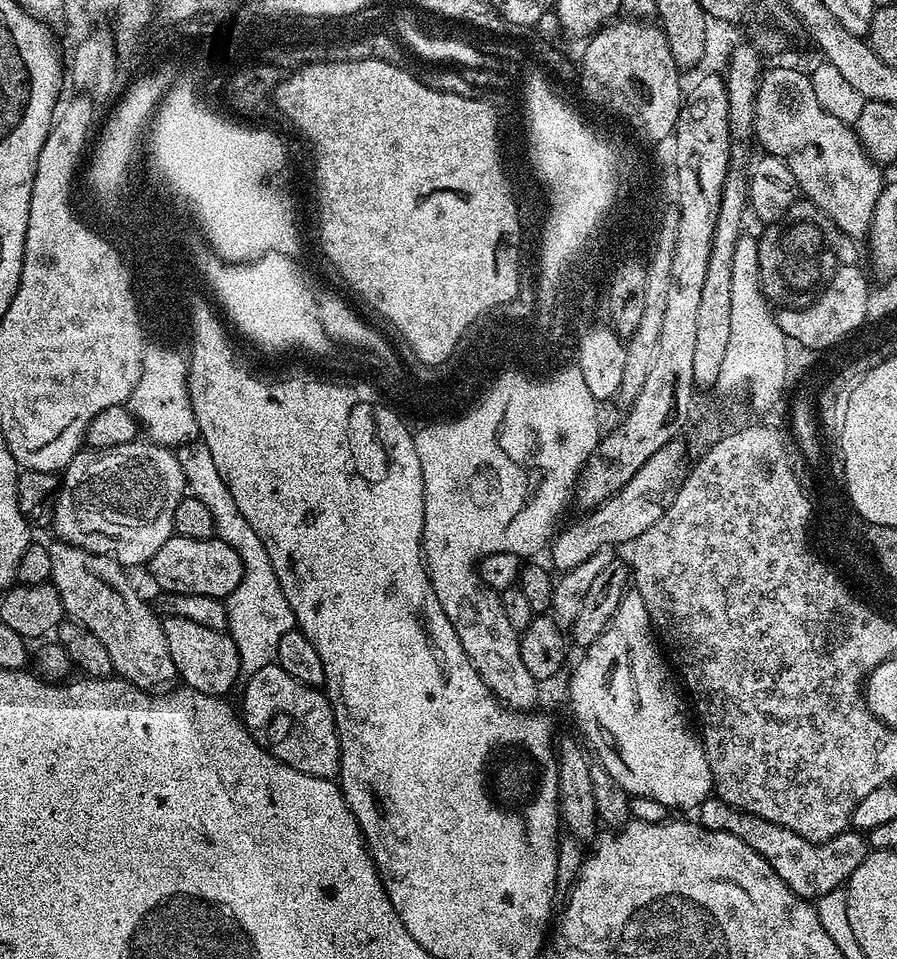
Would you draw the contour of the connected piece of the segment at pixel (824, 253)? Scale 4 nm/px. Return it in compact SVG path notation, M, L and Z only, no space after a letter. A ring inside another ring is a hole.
M798 198L781 220L759 233L760 281L765 298L776 306L804 306L832 279L838 267L828 239L837 235L832 219L807 198Z

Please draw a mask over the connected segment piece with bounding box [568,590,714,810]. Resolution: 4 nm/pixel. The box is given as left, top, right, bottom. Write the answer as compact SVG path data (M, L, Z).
M629 590L624 593L618 610L612 615L612 619L608 621L608 628L591 646L583 649L581 656L584 657L577 662L576 669L573 670L572 677L568 680L568 708L572 711L572 716L576 719L577 726L580 727L581 734L579 733L579 735L583 737L586 744L586 739L588 739L589 745L587 744L587 747L589 749L592 747L596 751L595 759L608 771L610 778L614 778L614 782L618 782L618 786L626 789L629 797L641 796L642 798L654 798L654 802L662 802L662 806L666 806L670 810L692 807L692 809L695 809L697 806L703 804L705 800L709 799L713 795L714 789L712 786L710 766L706 762L704 741L694 731L693 725L692 728L688 725L688 716L684 713L684 700L680 697L681 689L678 687L677 677L674 675L673 669L670 667L661 645L658 643L658 637L652 626L652 619L642 602L642 594L638 594L635 590Z

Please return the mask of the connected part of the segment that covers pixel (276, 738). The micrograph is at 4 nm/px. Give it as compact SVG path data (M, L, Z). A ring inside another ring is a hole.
M274 663L270 666L262 666L262 670L258 670L252 676L247 677L248 685L244 688L244 712L242 708L242 719L244 725L248 727L248 732L258 741L263 748L274 758L278 758L286 766L290 766L294 770L302 770L302 774L310 774L318 778L326 778L327 780L339 777L340 774L340 739L336 733L336 723L334 722L334 714L332 713L332 703L328 700L327 695L320 688L311 688L302 682L298 682L298 678L290 678L290 674L286 674L286 670L282 670L279 664Z

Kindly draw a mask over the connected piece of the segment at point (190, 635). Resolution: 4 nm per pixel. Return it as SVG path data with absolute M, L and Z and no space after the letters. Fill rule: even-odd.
M168 616L163 621L163 625L166 630L166 643L170 646L170 658L174 658L177 677L196 692L221 698L227 697L229 695L227 692L235 686L236 679L241 679L242 676L238 646L232 641L231 635L227 631L210 630L210 626L198 626L198 622L190 618L178 618L177 616Z

